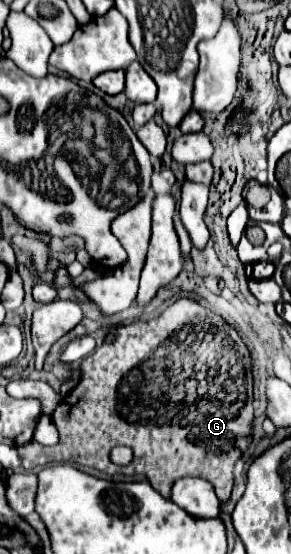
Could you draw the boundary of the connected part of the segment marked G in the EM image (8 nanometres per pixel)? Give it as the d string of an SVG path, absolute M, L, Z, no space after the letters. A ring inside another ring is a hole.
M178 297L162 315L118 327L112 343L102 343L100 349L82 359L80 373L82 379L76 389L54 409L60 443L54 447L42 447L38 441L20 445L18 455L24 469L42 467L46 463L78 463L108 475L140 473L164 499L170 499L174 481L182 477L202 477L214 485L220 507L230 501L234 485L232 471L252 441L254 421L252 359L234 325L192 297ZM114 445L132 447L134 461L126 467L114 465L108 459Z

